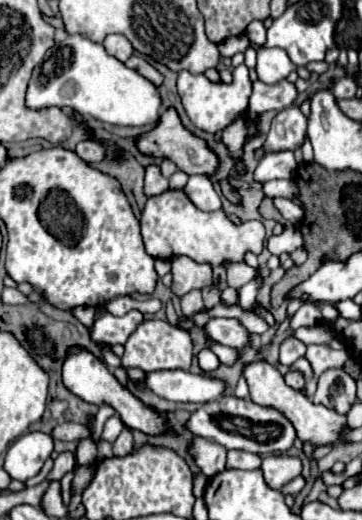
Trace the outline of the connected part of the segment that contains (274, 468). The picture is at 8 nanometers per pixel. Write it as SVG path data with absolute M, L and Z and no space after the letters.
M271 455L263 459L263 477L265 483L273 489L281 489L289 481L293 481L297 475L301 475L301 459L289 457L289 455Z

